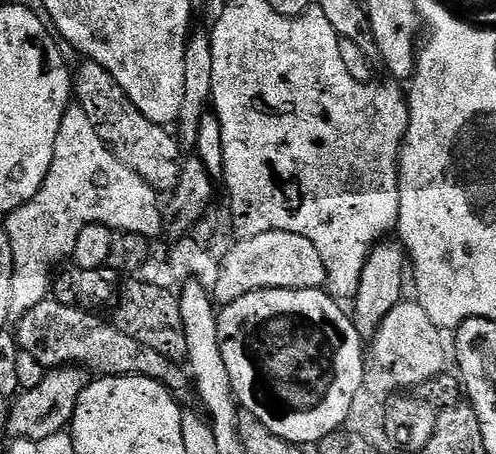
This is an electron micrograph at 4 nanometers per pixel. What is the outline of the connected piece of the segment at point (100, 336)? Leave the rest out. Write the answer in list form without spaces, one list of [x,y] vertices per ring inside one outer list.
[[[47,297],[17,320],[17,350],[23,355],[31,355],[43,369],[84,365],[87,372],[95,371],[93,374],[98,377],[108,375],[148,377],[173,391],[183,404],[195,402],[196,395],[192,390],[191,380],[179,364],[173,363],[155,349],[145,347],[132,337],[118,332],[105,318],[104,320],[97,318],[100,318],[97,314],[69,307],[58,303],[53,297]]]

